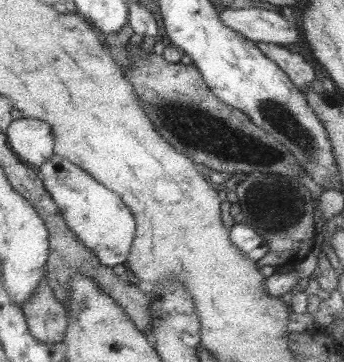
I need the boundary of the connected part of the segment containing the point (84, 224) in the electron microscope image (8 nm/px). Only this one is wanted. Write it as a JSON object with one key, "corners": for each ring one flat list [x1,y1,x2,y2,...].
{"corners":[[53,154,36,169,43,187,59,208,70,232,95,254,99,263,107,267,118,264,120,268,134,240,135,222,132,213,120,202,121,198,117,194,64,159]]}

